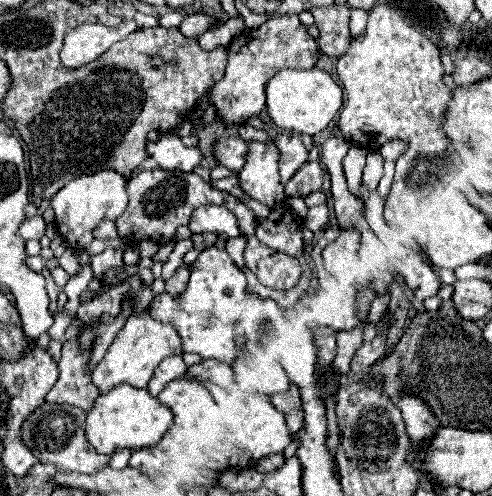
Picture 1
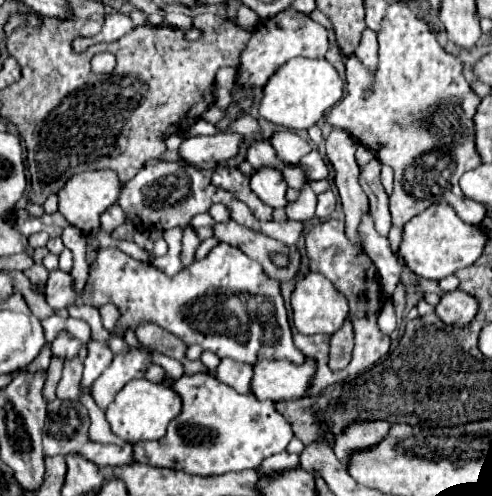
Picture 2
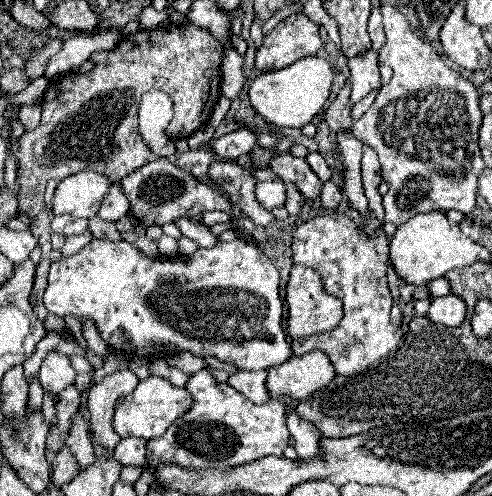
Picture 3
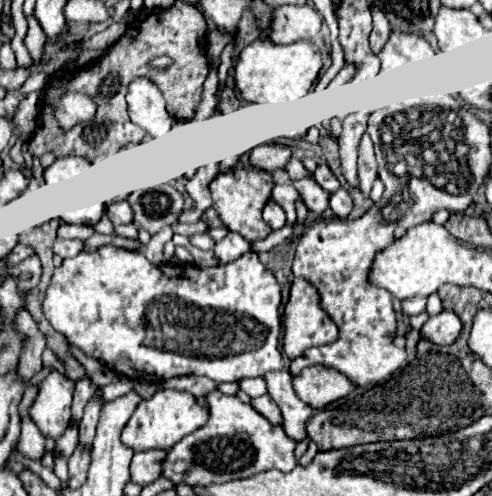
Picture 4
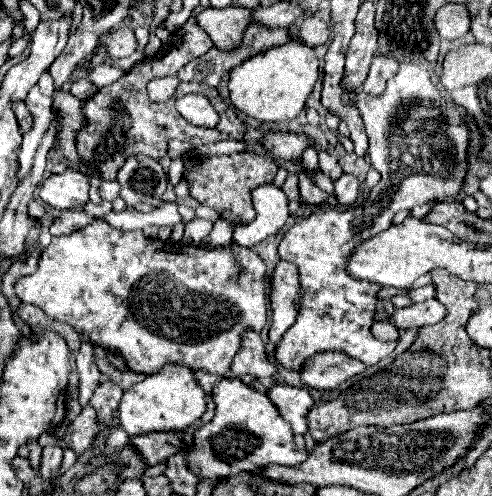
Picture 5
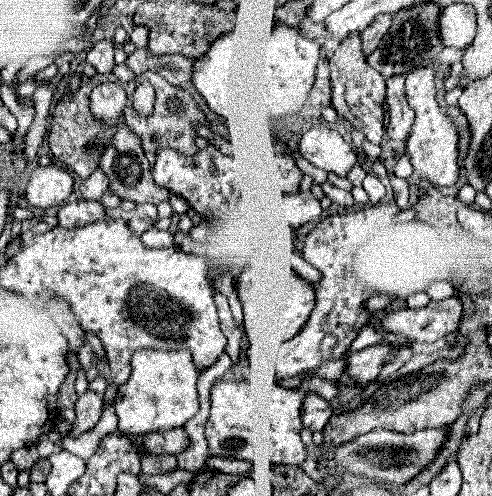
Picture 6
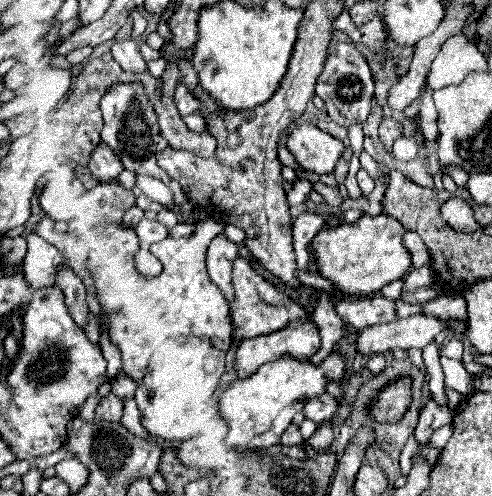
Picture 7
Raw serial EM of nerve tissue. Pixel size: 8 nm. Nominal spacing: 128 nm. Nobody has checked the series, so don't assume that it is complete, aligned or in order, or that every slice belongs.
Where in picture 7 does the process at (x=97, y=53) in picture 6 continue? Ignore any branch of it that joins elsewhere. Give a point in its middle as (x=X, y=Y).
(x=127, y=54)

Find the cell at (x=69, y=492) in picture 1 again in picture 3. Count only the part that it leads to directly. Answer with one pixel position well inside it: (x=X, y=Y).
(x=78, y=441)

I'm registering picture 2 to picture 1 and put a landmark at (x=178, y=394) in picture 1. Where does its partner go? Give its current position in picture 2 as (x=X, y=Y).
(x=184, y=387)

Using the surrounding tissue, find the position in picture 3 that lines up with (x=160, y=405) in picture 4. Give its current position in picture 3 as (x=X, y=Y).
(x=154, y=389)

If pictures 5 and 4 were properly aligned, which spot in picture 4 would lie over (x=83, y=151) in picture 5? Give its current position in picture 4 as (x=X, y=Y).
(x=77, y=134)

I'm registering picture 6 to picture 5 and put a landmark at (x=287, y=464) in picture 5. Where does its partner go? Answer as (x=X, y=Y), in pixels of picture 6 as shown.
(x=290, y=464)

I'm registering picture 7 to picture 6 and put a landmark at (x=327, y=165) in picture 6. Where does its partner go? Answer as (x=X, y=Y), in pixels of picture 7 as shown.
(x=305, y=154)

